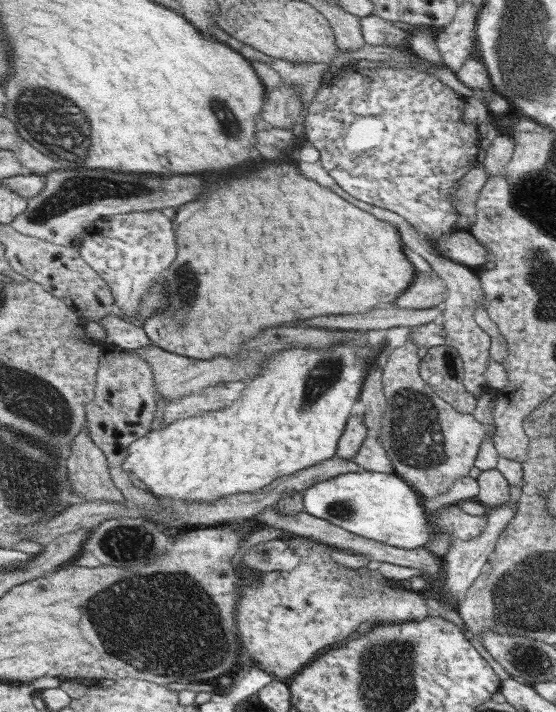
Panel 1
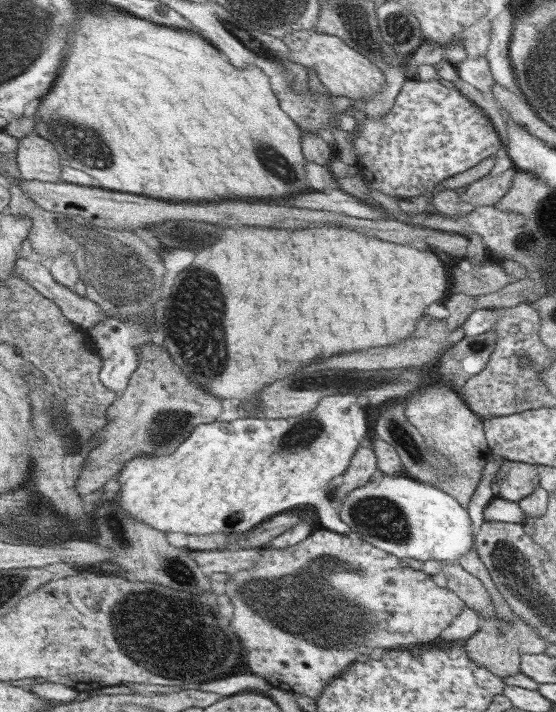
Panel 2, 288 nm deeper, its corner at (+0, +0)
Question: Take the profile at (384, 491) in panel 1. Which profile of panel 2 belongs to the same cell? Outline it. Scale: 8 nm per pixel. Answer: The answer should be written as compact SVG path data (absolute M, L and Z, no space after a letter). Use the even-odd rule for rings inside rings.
M381 476L373 478L367 484L351 490L343 500L335 500L339 504L337 514L341 524L347 526L347 530L371 546L377 546L381 552L387 552L395 556L397 560L409 558L409 560L437 560L437 562L455 562L457 556L465 554L471 546L471 520L467 510L463 510L449 494L443 490L423 484L415 478L401 478L401 476Z

